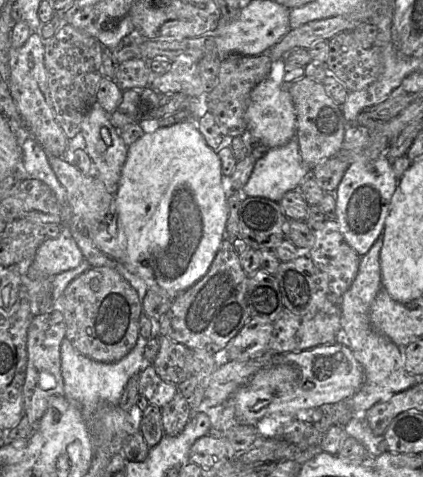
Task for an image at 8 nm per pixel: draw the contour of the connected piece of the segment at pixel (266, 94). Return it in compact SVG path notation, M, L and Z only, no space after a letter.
M267 78L255 86L250 93L246 122L247 132L259 138L269 149L286 145L296 135L296 109L289 85L279 85Z

